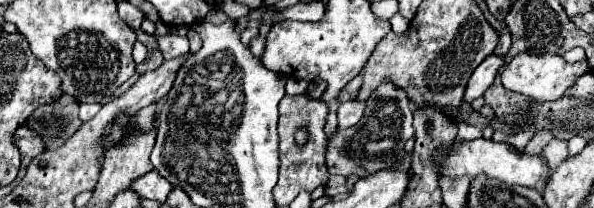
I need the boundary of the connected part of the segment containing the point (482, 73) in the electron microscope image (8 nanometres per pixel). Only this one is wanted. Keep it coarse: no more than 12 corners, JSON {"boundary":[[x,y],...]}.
{"boundary":[[492,52],[468,80],[464,100],[480,98],[504,66],[504,54]]}

